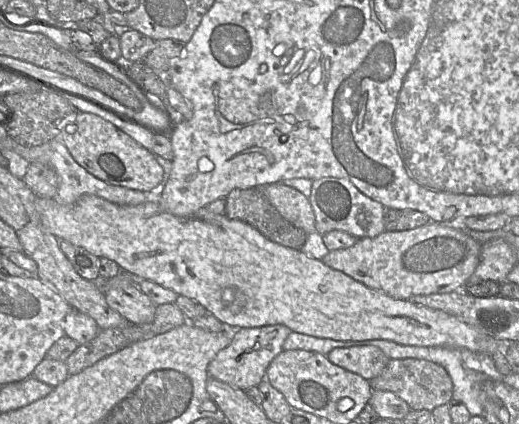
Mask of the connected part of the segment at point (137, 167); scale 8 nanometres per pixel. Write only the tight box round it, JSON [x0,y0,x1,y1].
[59,111,165,192]

